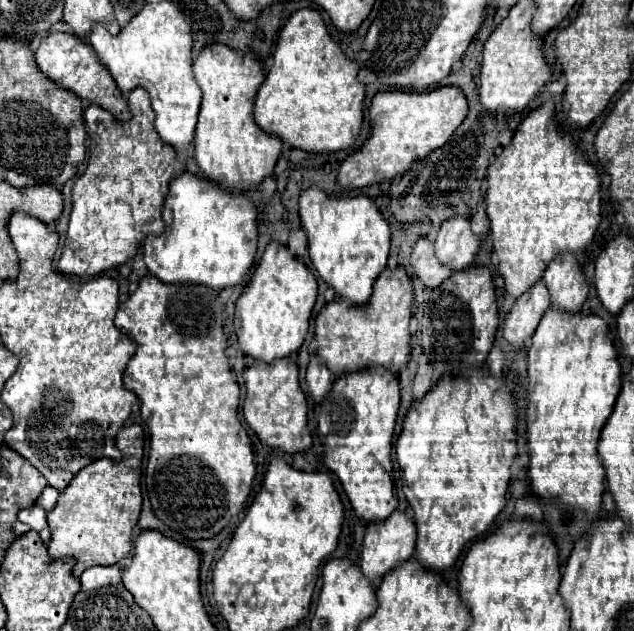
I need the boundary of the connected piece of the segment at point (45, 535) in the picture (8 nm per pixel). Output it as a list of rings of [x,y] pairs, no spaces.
[[[38,503],[28,507],[28,509],[22,509],[18,513],[18,519],[22,519],[22,523],[28,523],[32,529],[36,529],[44,543],[50,541],[50,529],[48,529],[48,523],[46,523],[46,511]]]

